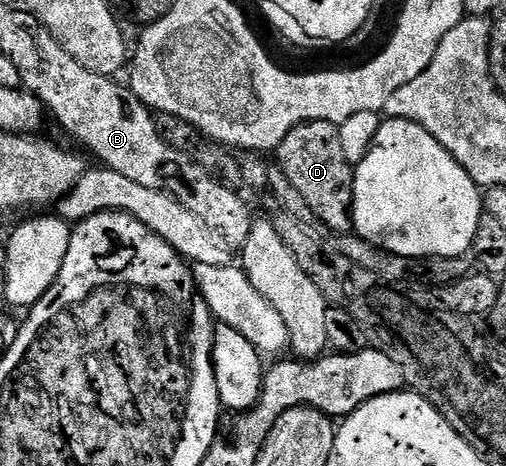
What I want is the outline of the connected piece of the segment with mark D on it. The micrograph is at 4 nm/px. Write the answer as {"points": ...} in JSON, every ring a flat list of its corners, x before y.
{"points":[[304,121,296,125,283,139,283,143,275,151,276,168,291,179,291,187,307,199,307,207,311,207,314,215,322,221,330,233,349,235,353,228,353,174,355,166,347,163,347,155,343,155,343,147,339,144,338,126,326,121]]}

